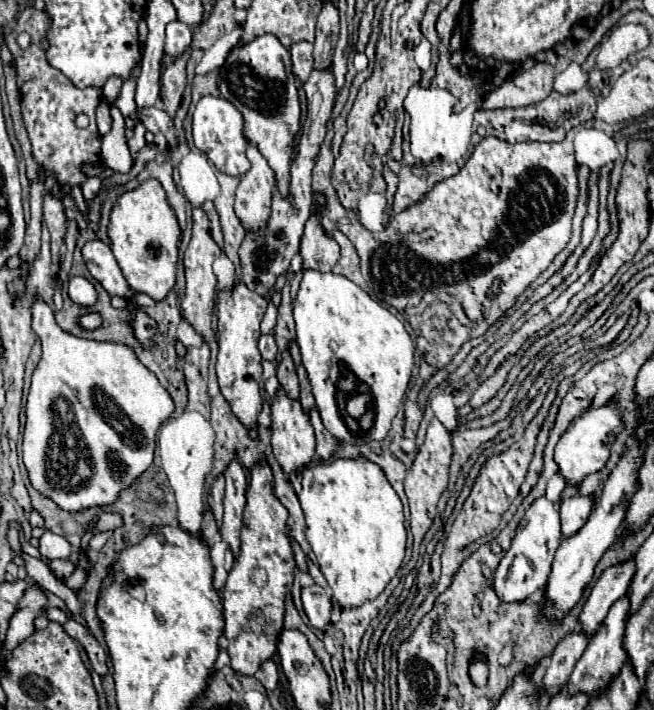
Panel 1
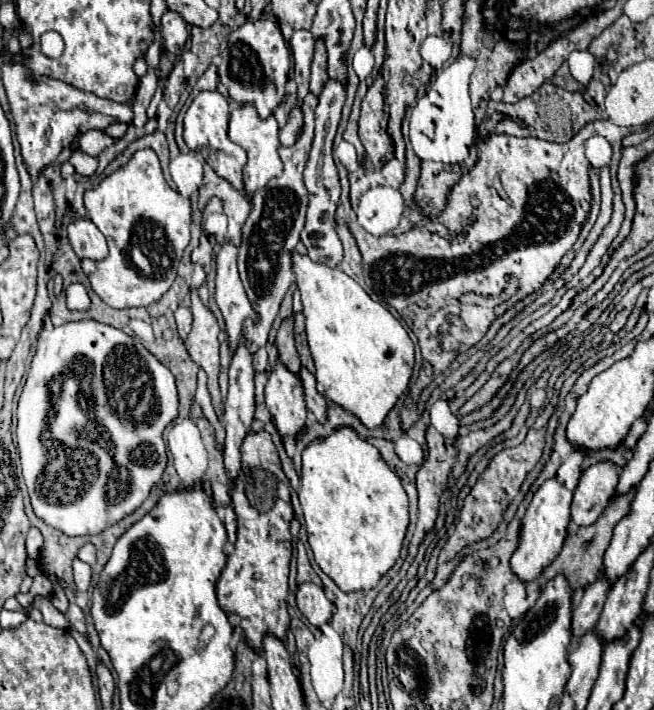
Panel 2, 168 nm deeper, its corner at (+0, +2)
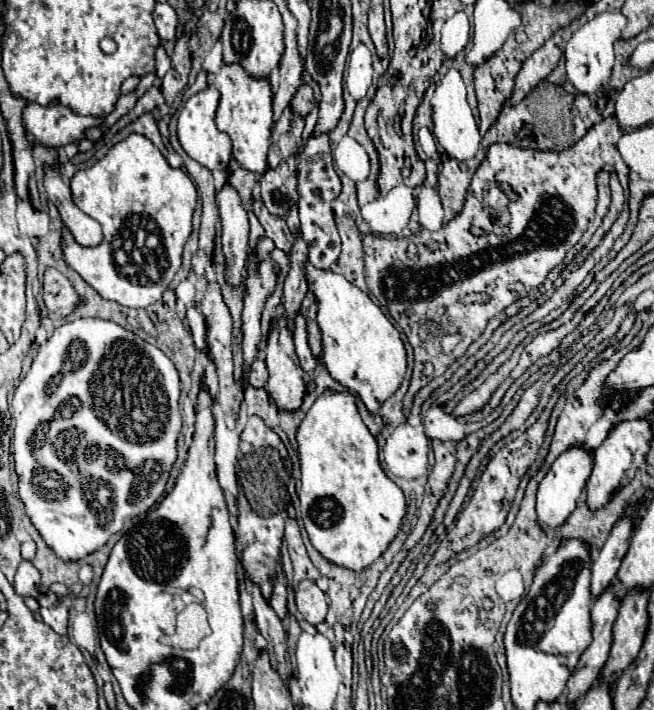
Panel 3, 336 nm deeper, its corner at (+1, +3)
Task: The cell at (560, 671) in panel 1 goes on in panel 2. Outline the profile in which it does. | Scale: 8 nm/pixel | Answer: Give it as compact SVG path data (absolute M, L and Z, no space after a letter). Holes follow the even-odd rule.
M599 575L597 581L583 591L579 605L573 611L573 639L581 639L585 631L593 631L595 623L599 621L609 589L611 589L609 581L605 581L603 575Z

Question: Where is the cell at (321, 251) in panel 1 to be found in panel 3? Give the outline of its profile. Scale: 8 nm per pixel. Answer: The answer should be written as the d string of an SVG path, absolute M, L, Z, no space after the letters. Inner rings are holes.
M310 136L306 148L300 152L298 158L298 190L300 190L300 230L304 240L310 246L310 262L316 268L328 270L332 262L336 262L340 254L340 236L334 224L334 212L332 212L332 200L340 194L340 178L334 172L332 154L328 136Z

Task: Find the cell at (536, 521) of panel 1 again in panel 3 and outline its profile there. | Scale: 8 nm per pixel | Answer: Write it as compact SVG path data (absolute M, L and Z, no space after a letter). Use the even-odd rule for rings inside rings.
M584 444L570 446L564 454L556 458L556 462L552 464L552 468L548 470L548 474L538 486L536 512L542 526L562 526L566 522L566 518L576 508L576 502L586 486L590 472L592 472L592 450L588 450Z

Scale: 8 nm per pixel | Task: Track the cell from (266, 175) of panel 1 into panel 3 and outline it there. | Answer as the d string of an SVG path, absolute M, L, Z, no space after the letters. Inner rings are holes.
M224 64L218 74L208 72L208 84L220 90L220 104L216 110L216 126L232 140L234 158L242 168L262 176L268 168L266 152L270 148L272 128L272 90L268 78L252 78L240 64Z

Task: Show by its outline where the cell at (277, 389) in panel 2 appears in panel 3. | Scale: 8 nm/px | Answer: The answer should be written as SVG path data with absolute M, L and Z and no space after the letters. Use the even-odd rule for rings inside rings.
M286 316L276 318L276 322L272 324L266 346L266 366L270 372L268 394L274 398L276 406L284 410L300 408L306 382Z

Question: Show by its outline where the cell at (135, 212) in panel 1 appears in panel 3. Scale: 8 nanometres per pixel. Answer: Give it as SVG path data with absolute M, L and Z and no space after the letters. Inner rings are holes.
M130 134L126 140L114 144L96 164L88 166L88 168L84 168L84 170L78 170L78 172L72 176L72 180L70 180L70 190L72 190L74 204L76 204L84 214L88 214L88 216L92 216L96 222L100 222L104 240L102 240L102 244L92 246L92 248L80 246L80 244L74 240L69 230L64 226L62 230L62 252L64 252L66 264L68 264L70 268L74 268L74 270L76 270L102 298L106 298L106 300L114 300L114 302L118 302L118 304L122 304L122 306L128 306L128 308L148 308L150 304L158 302L158 300L162 298L164 290L168 288L168 284L172 282L174 274L178 272L180 264L182 264L182 250L184 250L184 244L186 244L190 232L192 232L192 212L194 212L194 208L196 208L196 188L194 188L190 176L188 176L184 170L174 170L174 168L166 162L166 158L162 156L162 152L160 152L146 136L142 136L142 134Z

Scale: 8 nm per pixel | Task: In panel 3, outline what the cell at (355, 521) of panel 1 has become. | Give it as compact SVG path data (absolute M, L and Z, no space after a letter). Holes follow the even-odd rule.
M324 390L296 432L302 488L300 510L314 548L330 562L362 570L382 556L400 532L406 514L402 490L386 476L378 462L378 444L360 418L350 392Z

